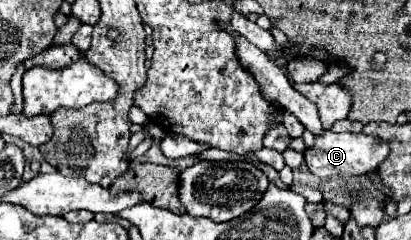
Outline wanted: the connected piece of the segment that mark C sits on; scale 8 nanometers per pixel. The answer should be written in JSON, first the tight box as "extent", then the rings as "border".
{"extent":[304,131,390,177],"border":[[[324,131],[322,137],[316,137],[314,149],[304,153],[308,169],[322,177],[358,177],[358,175],[368,175],[380,167],[380,163],[388,157],[390,149],[388,145],[374,137],[374,135],[364,135],[364,133],[334,133],[334,131]]]}

